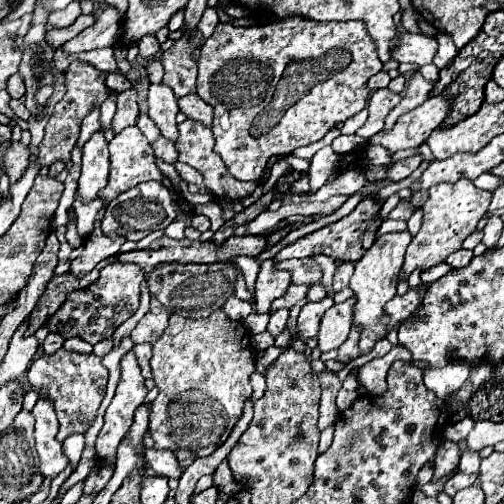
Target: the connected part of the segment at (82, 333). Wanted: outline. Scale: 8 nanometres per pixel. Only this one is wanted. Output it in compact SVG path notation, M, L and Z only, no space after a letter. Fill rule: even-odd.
M107 264L105 268L101 268L101 274L93 284L71 292L63 306L45 324L51 332L61 334L63 338L79 336L89 344L97 344L99 340L109 338L117 326L121 326L129 316L135 314L135 310L139 308L139 286L143 278L145 274L137 264Z

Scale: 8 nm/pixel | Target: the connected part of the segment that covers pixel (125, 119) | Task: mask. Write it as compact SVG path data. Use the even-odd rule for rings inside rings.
M135 88L123 90L117 96L117 112L113 116L113 130L115 130L115 134L125 130L127 126L133 126L137 116L139 116L139 106L137 106L137 92L135 92Z

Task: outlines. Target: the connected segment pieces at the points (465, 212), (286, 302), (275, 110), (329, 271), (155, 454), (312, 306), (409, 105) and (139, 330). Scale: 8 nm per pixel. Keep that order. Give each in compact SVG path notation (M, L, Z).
M461 178L453 184L437 184L429 188L429 200L425 202L425 218L419 234L411 240L407 254L405 254L405 264L399 274L399 278L407 278L415 268L429 268L445 262L449 254L461 248L463 240L477 228L477 222L485 216L489 202L491 202L491 192L479 190L473 186L471 180Z
M291 284L289 290L287 290L287 294L281 296L281 298L277 298L277 300L273 302L271 312L277 310L277 308L293 308L295 302L299 302L299 300L303 300L303 298L307 296L309 288L311 288L311 286L307 286L307 284L299 284L299 286L297 286L297 284Z
M291 16L291 18L285 18L285 20L275 20L271 24L249 26L249 28L233 26L229 22L225 22L225 24L219 22L215 32L205 40L197 64L199 64L197 94L209 106L213 106L213 110L215 110L215 118L213 118L213 124L211 124L211 132L215 136L215 148L213 150L223 158L227 170L237 180L259 180L271 158L281 158L281 156L293 154L295 148L301 148L301 146L307 146L307 144L313 144L313 142L321 140L331 128L335 128L337 124L341 124L347 118L361 112L367 104L367 98L369 98L369 88L365 84L373 74L377 74L383 68L383 64L377 56L377 46L373 42L373 38L369 36L367 28L365 28L365 22L361 22L361 20L355 20L355 22L315 22L315 20L305 20L301 16Z
M315 256L315 260L319 262L319 266L323 268L323 280L321 280L321 284L325 286L325 288L329 288L331 286L331 280L333 280L333 272L335 272L335 260L333 258L329 258L329 256Z
M149 448L143 454L147 460L147 466L153 468L157 474L167 476L167 478L179 478L181 476L181 466L179 466L179 462L171 450Z
M327 296L325 300L321 302L307 302L303 308L301 308L301 314L299 314L299 320L297 320L297 336L301 340L311 340L317 336L317 330L319 330L319 322L325 314L325 310L329 310L333 306L333 298Z
M413 72L411 80L409 80L409 84L407 84L405 96L403 96L403 100L389 112L389 116L387 116L387 120L385 120L383 132L389 132L391 126L397 122L399 116L403 116L405 112L421 106L421 104L429 98L429 92L431 92L431 90L433 90L433 84L429 84L419 72Z
M151 298L151 308L137 322L135 330L131 332L131 340L135 344L157 342L157 338L161 336L161 332L167 328L167 320L169 320L169 310L165 306L161 306L161 302L157 298Z

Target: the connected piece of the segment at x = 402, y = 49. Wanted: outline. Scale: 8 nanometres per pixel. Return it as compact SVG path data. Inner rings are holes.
M403 32L399 38L395 38L391 48L391 56L397 62L411 62L417 66L431 64L435 52L437 52L437 40L433 36L409 34L409 32Z

